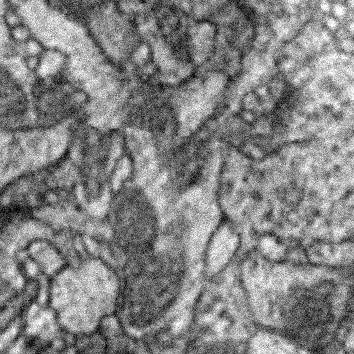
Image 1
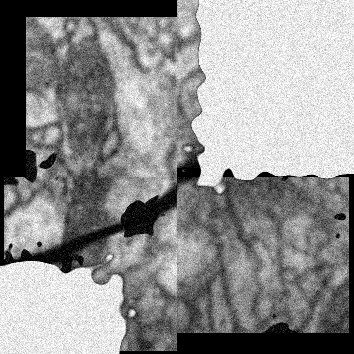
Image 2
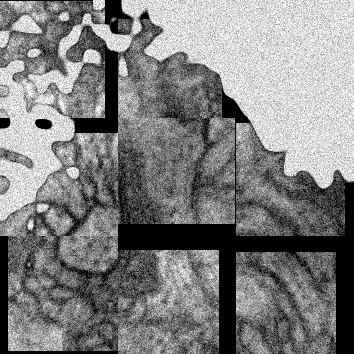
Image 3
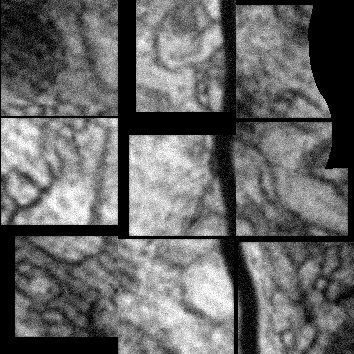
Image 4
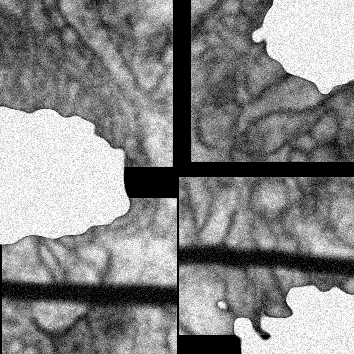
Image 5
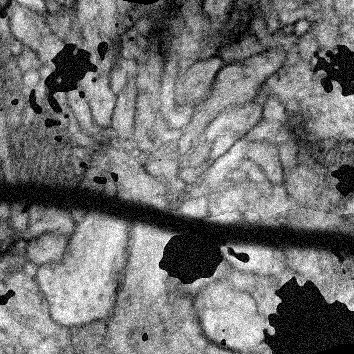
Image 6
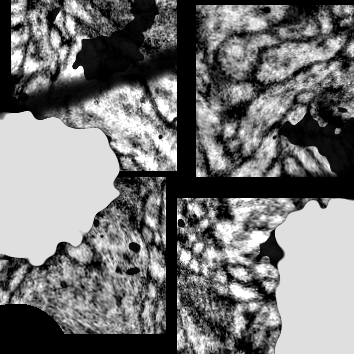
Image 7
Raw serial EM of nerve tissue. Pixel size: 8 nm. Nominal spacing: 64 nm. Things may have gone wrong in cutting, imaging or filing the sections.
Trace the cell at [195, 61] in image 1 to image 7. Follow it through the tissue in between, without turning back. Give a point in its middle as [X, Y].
[237, 61]

